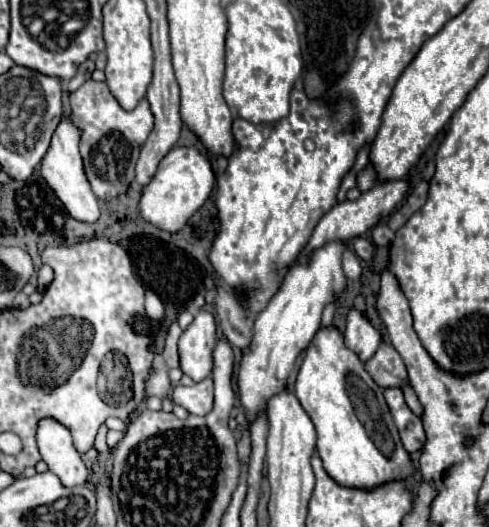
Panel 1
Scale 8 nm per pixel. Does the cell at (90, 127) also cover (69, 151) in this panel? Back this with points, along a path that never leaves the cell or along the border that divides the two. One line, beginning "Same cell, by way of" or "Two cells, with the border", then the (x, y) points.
Two cells, with the border (69, 118), (71, 123), (81, 131), (79, 151), (83, 160), (85, 175), (89, 180), (93, 193), (100, 202)

